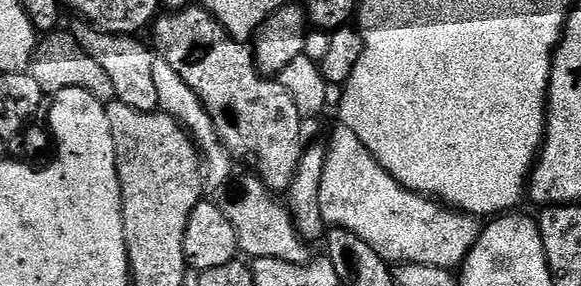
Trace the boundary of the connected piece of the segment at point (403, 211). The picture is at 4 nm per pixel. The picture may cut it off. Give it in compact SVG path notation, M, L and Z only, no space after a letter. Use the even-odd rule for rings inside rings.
M341 123L335 127L330 139L326 141L324 175L320 183L320 211L327 226L352 232L372 248L379 260L392 261L394 265L414 263L451 269L461 266L462 260L478 240L482 228L479 220L466 212L444 206L421 192L408 190L384 170L370 150L356 137L356 133Z

